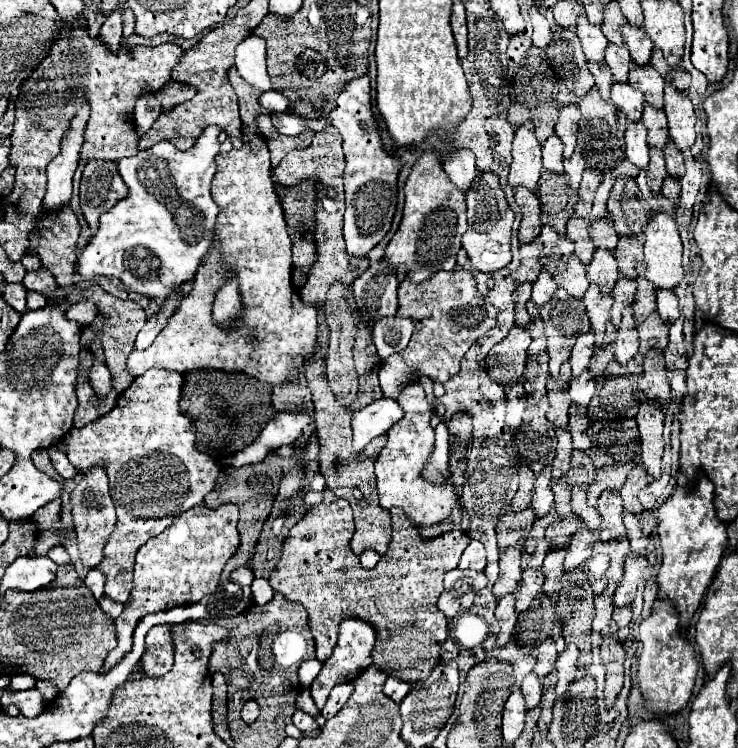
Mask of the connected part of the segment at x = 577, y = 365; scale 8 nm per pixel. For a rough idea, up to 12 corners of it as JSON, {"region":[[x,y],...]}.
{"region":[[592,331],[576,341],[570,365],[572,375],[580,375],[594,353]]}

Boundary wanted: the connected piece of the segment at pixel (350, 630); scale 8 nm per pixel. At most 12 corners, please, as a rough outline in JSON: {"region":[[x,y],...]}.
{"region":[[344,619],[338,643],[312,683],[326,705],[330,689],[354,681],[370,663],[376,629]]}

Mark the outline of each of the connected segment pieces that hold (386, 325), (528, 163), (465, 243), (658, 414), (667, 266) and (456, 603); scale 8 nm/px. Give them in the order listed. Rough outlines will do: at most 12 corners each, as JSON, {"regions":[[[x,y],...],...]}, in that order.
{"regions":[[[390,315],[372,323],[378,357],[404,349],[414,319]],[[532,121],[516,127],[510,187],[534,189],[542,173]],[[496,173],[466,193],[472,265],[494,273],[510,259],[514,213]],[[648,399],[640,401],[636,423],[642,463],[658,479],[664,453],[664,415]],[[656,213],[644,231],[646,279],[674,289],[682,277],[676,221]],[[448,571],[440,611],[468,611],[488,579],[480,571]]]}

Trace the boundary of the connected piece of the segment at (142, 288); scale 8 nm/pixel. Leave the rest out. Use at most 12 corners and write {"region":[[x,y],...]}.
{"region":[[212,125],[118,169],[76,271],[160,301],[192,287],[214,239]]}

